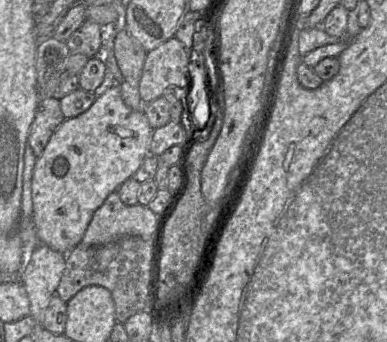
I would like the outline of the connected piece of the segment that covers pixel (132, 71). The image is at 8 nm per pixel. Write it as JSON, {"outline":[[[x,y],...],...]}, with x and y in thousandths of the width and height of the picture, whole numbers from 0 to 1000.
{"outline":[[[320,76],[302,79],[297,94],[295,158],[320,234],[359,246],[380,149]]]}

